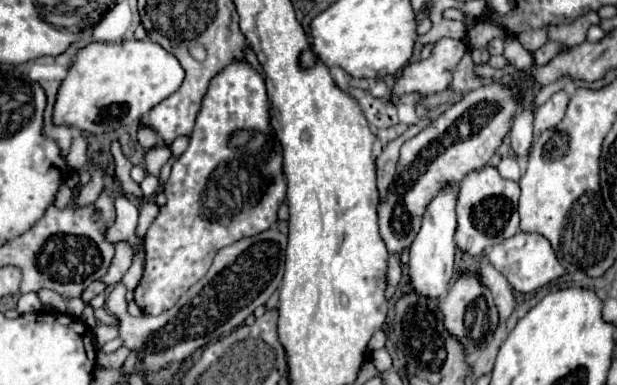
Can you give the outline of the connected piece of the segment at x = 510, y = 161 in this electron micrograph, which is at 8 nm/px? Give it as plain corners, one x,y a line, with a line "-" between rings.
508,155
508,157
502,157
502,161
498,163
498,173
504,177
504,179
510,179
510,181
518,181
520,179
520,163
516,157

